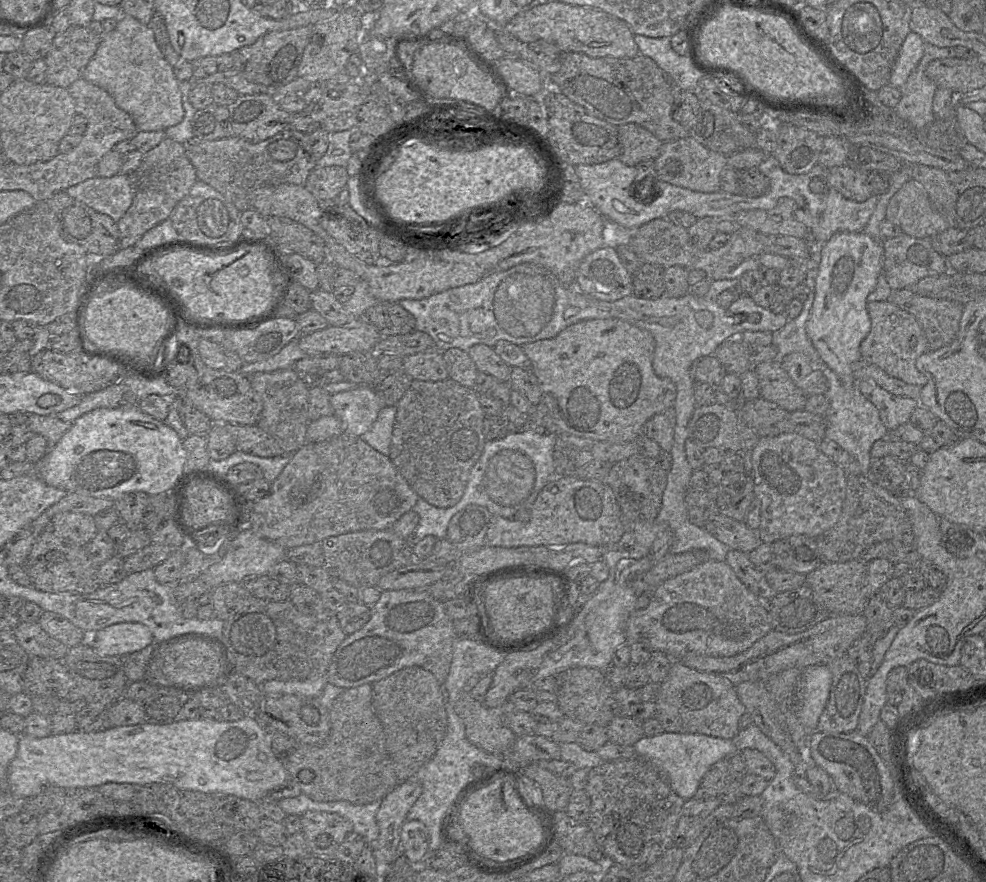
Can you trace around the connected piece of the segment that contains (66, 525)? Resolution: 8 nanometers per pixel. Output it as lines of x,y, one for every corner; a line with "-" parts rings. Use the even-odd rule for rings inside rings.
74,512
56,514
49,529
79,546
85,546
98,533
93,516

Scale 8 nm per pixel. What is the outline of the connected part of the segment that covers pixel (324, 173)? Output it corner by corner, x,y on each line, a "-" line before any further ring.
344,166
315,167
304,186
319,201
333,201
347,187
349,178

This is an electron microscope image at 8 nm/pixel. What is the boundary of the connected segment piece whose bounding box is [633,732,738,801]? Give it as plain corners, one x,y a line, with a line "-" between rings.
670,732
644,736
633,747
637,756
649,760
666,776
672,790
685,801
695,796
703,776
714,763
729,758
738,751
731,739

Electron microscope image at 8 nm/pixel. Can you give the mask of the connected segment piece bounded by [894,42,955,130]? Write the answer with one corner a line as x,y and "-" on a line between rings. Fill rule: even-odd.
924,42
923,49
922,59
899,88
901,99
894,108
894,112
915,130
924,129
935,120
932,102
937,86
926,75
929,63
955,57
954,47
939,48

